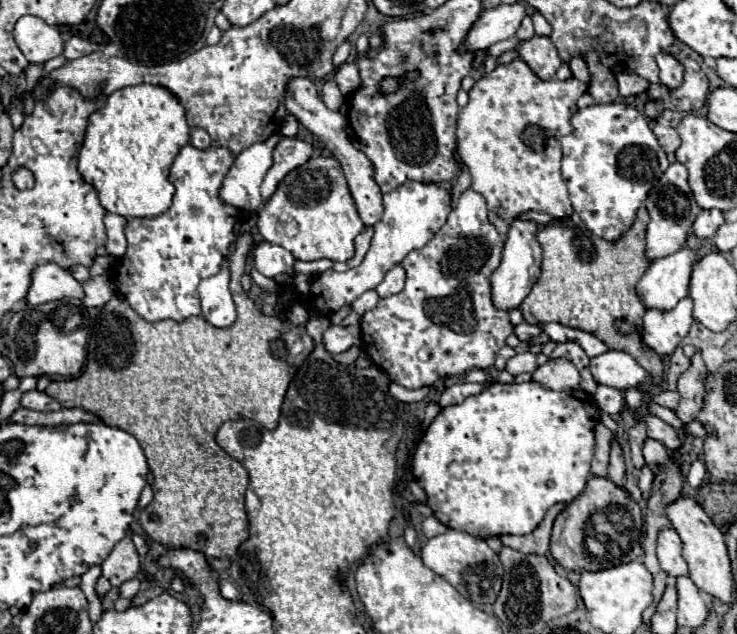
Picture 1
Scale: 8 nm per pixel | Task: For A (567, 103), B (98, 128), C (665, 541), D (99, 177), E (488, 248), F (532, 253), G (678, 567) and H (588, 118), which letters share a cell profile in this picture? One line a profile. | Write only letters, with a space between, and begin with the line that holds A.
A
B D
C G
E
F
H

